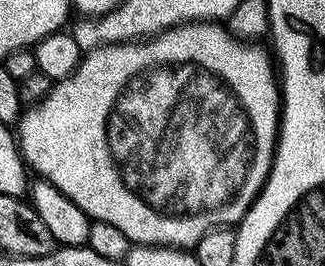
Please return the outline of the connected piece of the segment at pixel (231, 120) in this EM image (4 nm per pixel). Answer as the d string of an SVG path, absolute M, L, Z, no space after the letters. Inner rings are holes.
M200 21L181 23L142 41L104 43L97 46L80 58L70 75L58 80L38 103L28 106L19 116L17 138L19 149L23 153L23 162L38 178L46 179L48 183L61 189L61 193L65 193L69 201L81 205L81 209L94 222L117 225L117 229L121 229L121 233L125 233L125 237L129 237L132 244L145 247L194 248L195 242L212 227L238 225L253 205L259 190L265 185L267 174L271 172L275 140L279 137L281 92L272 52L266 46L263 48L258 47L259 45L258 42L232 35L222 22Z

